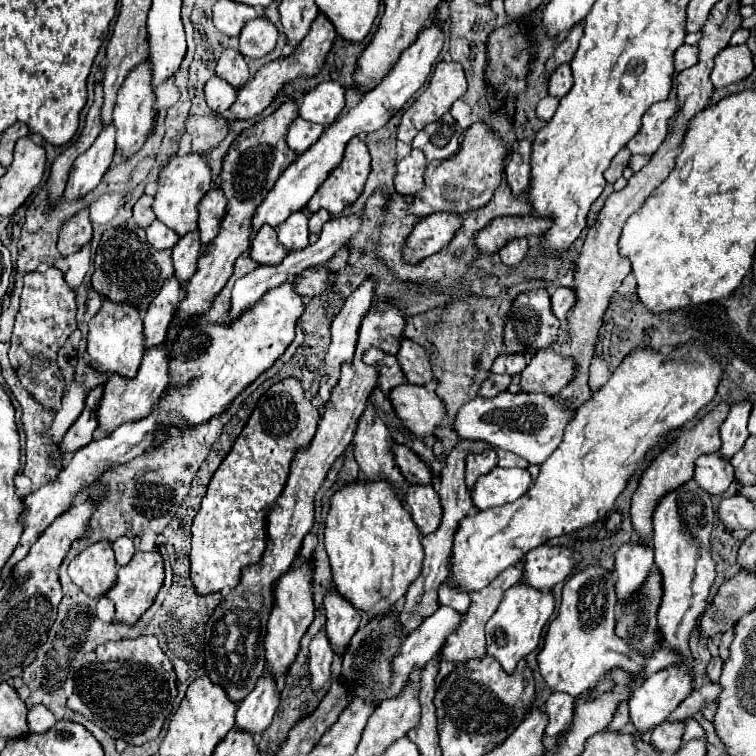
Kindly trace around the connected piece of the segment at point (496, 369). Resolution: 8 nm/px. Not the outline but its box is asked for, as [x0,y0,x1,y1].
[491,354,527,376]

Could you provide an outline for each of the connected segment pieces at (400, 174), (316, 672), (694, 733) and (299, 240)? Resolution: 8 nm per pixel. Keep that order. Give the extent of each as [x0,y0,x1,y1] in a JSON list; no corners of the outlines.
[[393,148,427,198],[309,630,333,692],[683,718,705,742],[279,212,309,250]]

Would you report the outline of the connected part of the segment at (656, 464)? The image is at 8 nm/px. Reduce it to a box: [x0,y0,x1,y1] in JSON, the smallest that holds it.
[631,402,731,542]

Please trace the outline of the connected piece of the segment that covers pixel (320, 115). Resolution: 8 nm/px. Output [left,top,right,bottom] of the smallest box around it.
[301,82,345,124]

